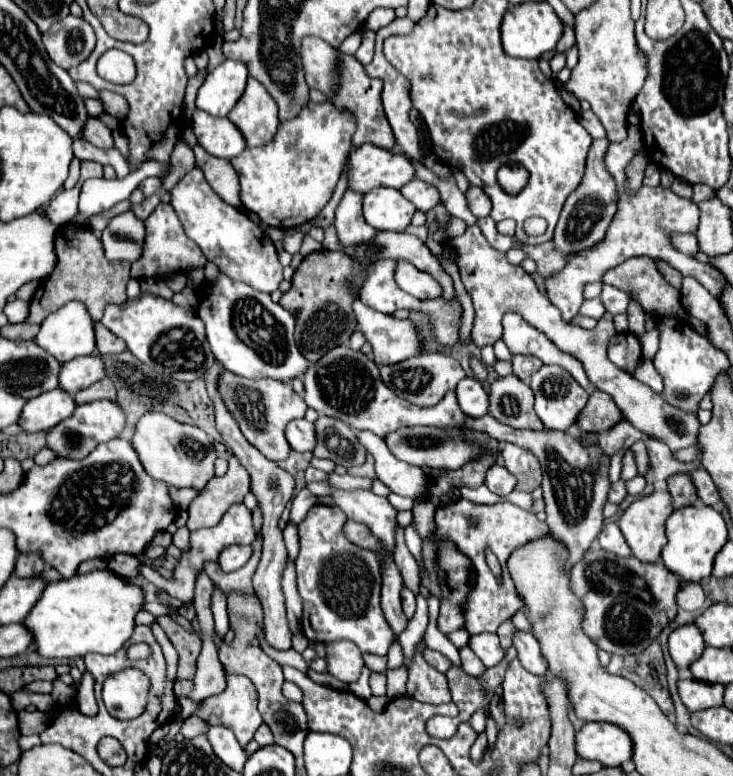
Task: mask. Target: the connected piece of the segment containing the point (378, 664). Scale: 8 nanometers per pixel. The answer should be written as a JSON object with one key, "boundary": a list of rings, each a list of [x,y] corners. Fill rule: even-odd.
{"boundary":[[[364,653],[364,661],[372,671],[386,671],[386,667],[388,667],[388,657],[378,657],[378,655]]]}

